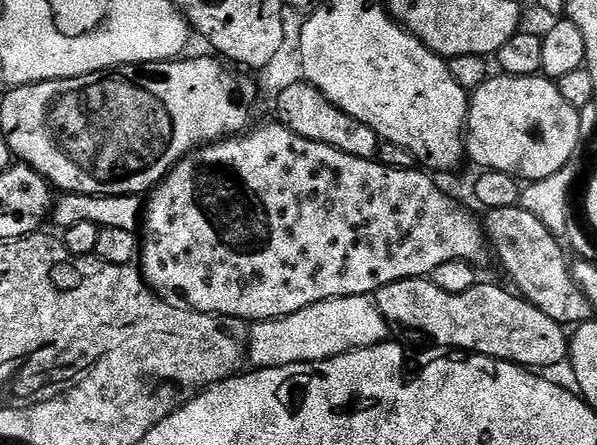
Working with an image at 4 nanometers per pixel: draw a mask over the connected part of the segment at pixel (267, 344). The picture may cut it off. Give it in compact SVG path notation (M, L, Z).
M371 297L331 298L310 308L302 308L302 312L294 312L285 318L251 323L248 328L248 362L258 370L299 362L321 362L327 358L336 358L339 354L349 354L351 350L363 350L365 346L378 346L389 334L388 322L382 316L382 312L378 312Z

